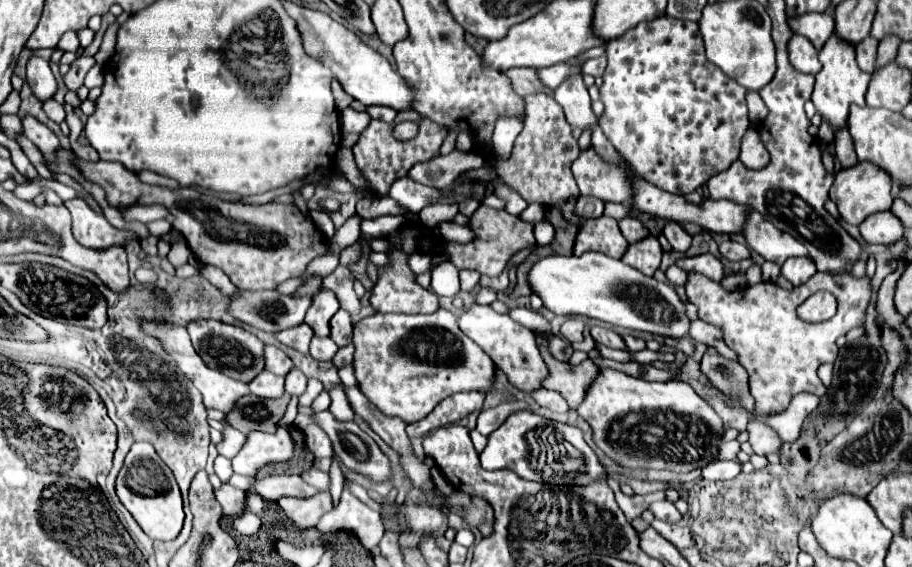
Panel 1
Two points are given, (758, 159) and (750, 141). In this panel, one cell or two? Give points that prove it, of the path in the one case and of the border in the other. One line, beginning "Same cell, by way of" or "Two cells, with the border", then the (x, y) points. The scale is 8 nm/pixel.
Same cell, by way of (755, 151)

